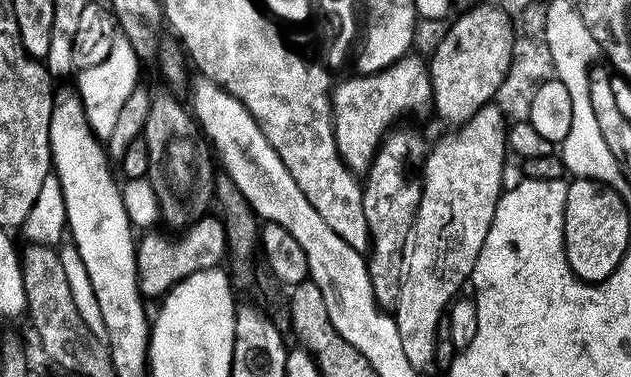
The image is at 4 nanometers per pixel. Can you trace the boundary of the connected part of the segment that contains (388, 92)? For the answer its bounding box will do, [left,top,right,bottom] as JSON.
[331,55,432,175]

